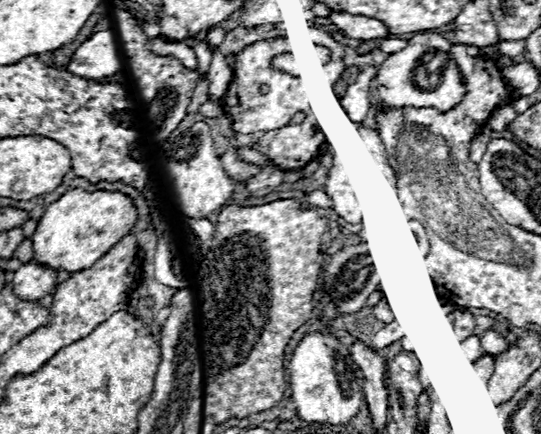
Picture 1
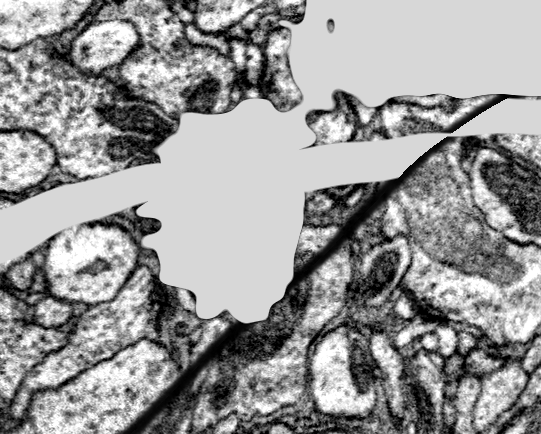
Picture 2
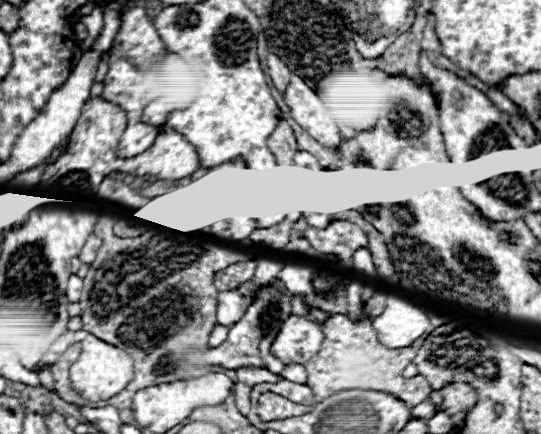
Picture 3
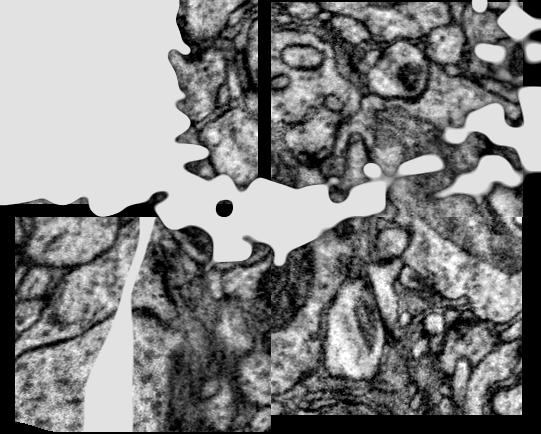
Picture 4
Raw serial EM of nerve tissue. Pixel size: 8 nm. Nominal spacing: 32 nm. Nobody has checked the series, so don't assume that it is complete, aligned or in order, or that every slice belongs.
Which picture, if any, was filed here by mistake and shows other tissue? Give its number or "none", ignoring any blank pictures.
3

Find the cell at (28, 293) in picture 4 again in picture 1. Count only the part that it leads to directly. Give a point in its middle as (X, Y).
(32, 282)

